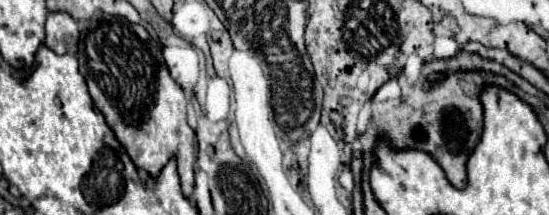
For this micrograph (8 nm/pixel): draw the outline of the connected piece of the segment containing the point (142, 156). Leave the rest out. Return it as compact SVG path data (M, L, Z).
M104 17L102 21L92 19L86 23L78 43L78 61L94 105L106 117L108 127L122 143L132 163L152 177L158 177L162 167L170 159L176 159L182 193L190 197L196 163L194 131L186 115L188 99L182 87L172 79L162 57L162 47L144 27L120 17Z

